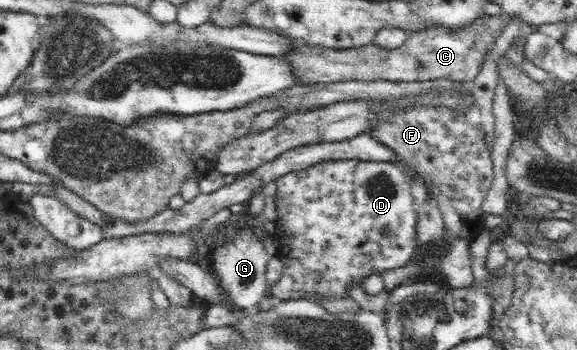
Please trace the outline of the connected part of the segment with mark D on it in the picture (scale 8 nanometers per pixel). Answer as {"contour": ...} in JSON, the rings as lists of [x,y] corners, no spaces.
{"contour":[[[328,160],[275,179],[276,197],[272,198],[277,213],[276,236],[280,240],[276,255],[283,263],[280,277],[269,285],[268,296],[282,299],[311,297],[319,301],[348,298],[356,287],[362,287],[370,275],[406,267],[416,260],[418,242],[414,198],[404,168],[394,163],[360,160]]]}

